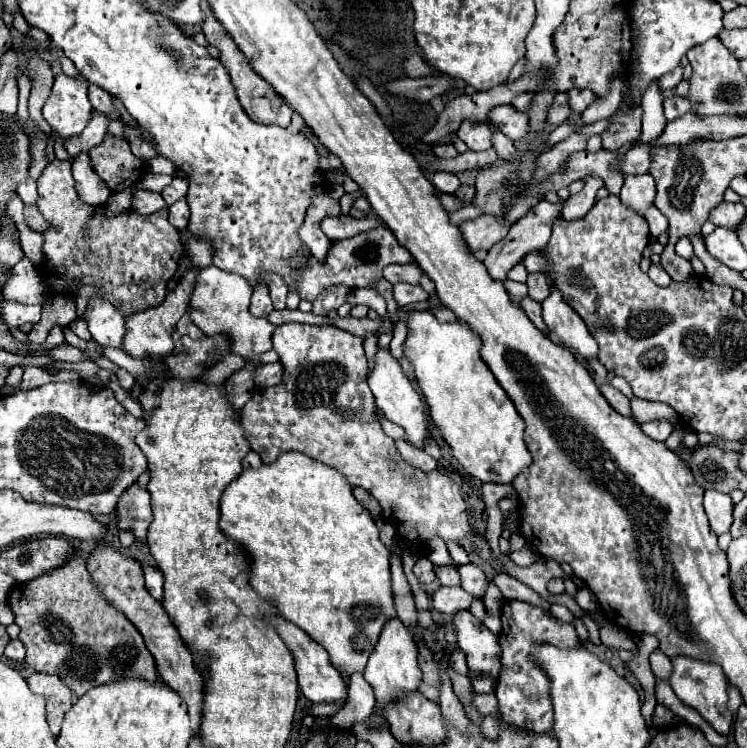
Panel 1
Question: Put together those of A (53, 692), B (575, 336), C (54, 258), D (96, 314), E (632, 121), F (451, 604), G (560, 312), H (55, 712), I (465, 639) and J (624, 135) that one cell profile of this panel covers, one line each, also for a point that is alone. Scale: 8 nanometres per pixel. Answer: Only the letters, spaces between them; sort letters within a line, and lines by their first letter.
A H
B G
C
D
E J
F
I

